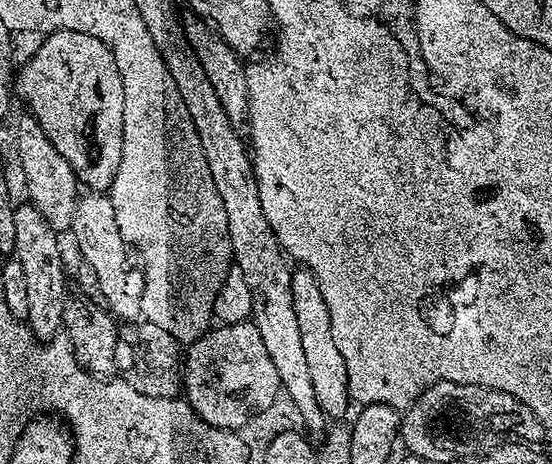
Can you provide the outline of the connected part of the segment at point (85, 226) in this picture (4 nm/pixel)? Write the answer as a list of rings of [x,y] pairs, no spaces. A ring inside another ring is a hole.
[[[90,191],[79,196],[74,202],[68,233],[74,236],[80,261],[92,267],[92,273],[99,284],[101,304],[119,322],[137,322],[142,317],[144,283],[141,272],[130,273],[130,265],[126,262],[128,246],[116,227],[109,196],[102,191]]]

